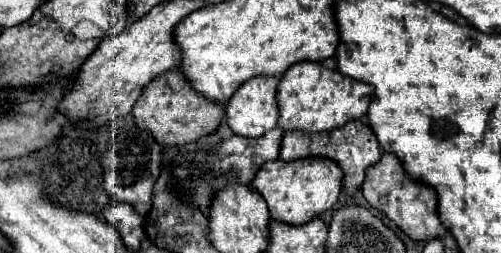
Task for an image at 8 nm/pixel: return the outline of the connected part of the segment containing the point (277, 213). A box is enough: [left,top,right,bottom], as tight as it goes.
[251,156,343,226]

